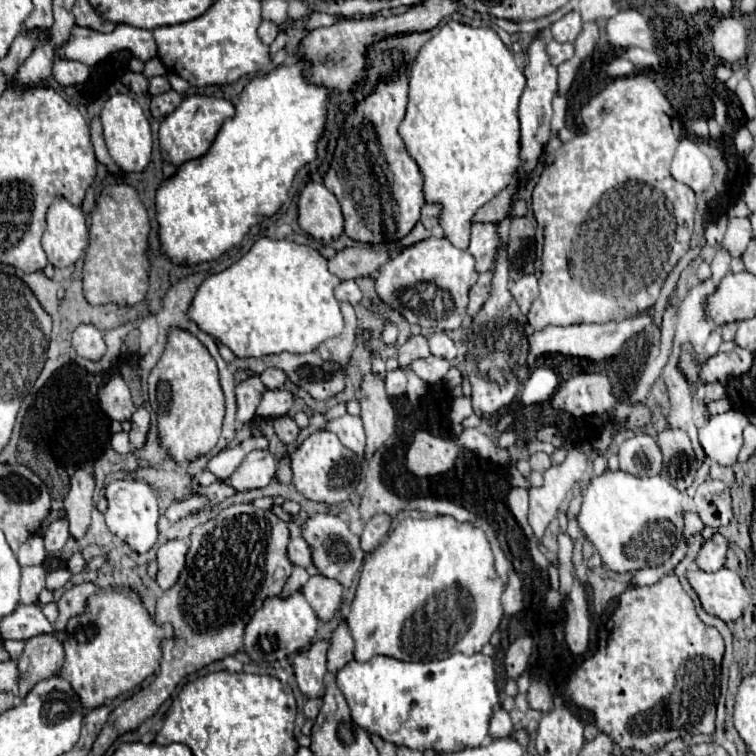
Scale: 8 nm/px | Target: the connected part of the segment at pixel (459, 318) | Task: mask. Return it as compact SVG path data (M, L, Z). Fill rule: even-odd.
M429 238L387 260L375 278L375 292L391 310L403 314L409 324L455 330L463 322L469 288L477 280L473 266L473 256L467 250L455 248L447 238Z

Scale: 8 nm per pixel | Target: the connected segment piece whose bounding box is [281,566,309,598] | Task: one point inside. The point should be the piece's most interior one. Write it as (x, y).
(297, 580)

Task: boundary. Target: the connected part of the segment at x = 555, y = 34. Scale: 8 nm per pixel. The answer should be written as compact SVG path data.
M573 10L573 12L567 12L561 20L553 22L549 32L551 32L551 38L557 42L575 42L581 28L583 28L581 16L579 16L579 12Z

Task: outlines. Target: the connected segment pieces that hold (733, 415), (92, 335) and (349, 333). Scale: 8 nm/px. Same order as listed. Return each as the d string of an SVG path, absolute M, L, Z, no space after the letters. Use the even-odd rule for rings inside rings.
M729 410L725 414L713 416L699 430L699 442L705 454L723 466L735 464L743 446L743 428L747 424L749 418L739 410Z
M81 324L73 332L73 348L83 358L99 360L105 354L103 334L95 326L91 326L91 324Z
M349 302L341 304L341 312L343 312L343 320L345 320L345 330L339 336L323 342L319 346L319 354L323 360L347 366L351 360L351 354L355 350L357 318L355 318L355 310L353 310L353 306L349 306Z

